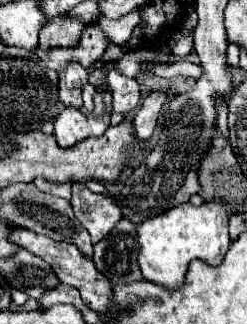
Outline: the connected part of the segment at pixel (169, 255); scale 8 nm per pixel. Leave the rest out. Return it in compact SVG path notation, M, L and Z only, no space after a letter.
M192 203L178 205L166 213L160 213L138 225L138 267L146 281L162 287L176 289L184 283L190 261L200 259L212 267L220 265L228 247L228 215L220 203L204 203L194 207Z

